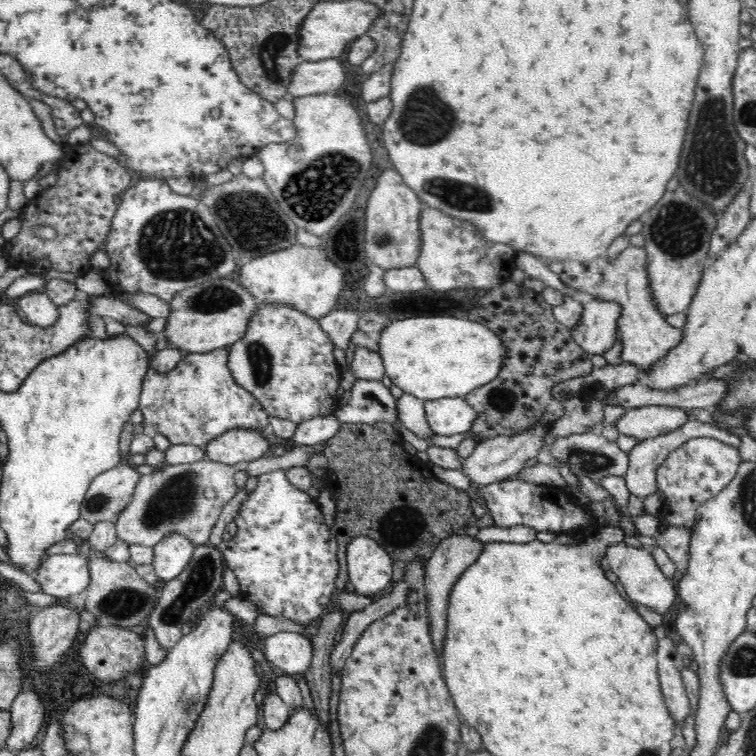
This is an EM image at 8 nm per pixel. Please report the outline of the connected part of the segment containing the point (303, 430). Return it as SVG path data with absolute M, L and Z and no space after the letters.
M334 415L310 418L310 420L298 424L289 444L314 446L314 444L320 444L320 442L327 442L340 432L341 424L342 422L338 421Z

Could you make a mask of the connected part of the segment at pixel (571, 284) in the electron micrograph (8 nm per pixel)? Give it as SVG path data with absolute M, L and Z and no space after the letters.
M630 246L620 256L613 257L611 260L608 260L607 252L605 256L600 256L600 259L584 263L584 266L582 266L582 263L572 264L570 262L570 266L566 266L566 264L556 263L554 260L538 260L555 272L568 288L579 290L582 301L602 300L617 304L621 308L621 316L616 320L616 340L622 343L620 357L622 357L622 362L632 363L632 366L636 366L640 374L644 373L644 376L650 374L652 372L651 368L683 339L683 329L674 328L671 324L668 324L667 318L664 318L664 314L660 313L660 310L656 307L656 299L652 296L651 291L652 284L648 279L647 253L643 248Z

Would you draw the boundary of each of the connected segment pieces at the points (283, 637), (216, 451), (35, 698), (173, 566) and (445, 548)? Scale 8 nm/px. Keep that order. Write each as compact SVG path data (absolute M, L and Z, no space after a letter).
M276 632L261 640L260 655L288 676L302 677L312 660L311 639L300 632Z
M230 428L222 436L216 436L204 446L206 458L232 467L240 462L252 462L262 458L273 444L268 436L254 428Z
M26 682L12 702L12 729L6 742L12 748L12 753L20 753L26 746L38 741L46 727L44 703L32 688L32 683Z
M168 533L164 540L158 540L152 546L154 560L152 566L162 582L174 580L192 560L193 544L179 533Z
M452 533L442 537L440 546L432 552L432 556L425 564L425 577L423 596L427 600L427 611L430 621L430 632L437 653L441 654L441 645L444 644L445 613L448 612L448 592L452 590L452 584L456 584L458 576L472 564L482 552L484 544L478 539L472 539L469 535Z

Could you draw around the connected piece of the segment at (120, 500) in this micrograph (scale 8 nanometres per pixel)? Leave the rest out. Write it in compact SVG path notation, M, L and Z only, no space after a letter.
M127 461L100 472L88 484L88 492L80 504L81 517L93 526L102 520L116 524L120 510L132 502L132 492L138 480L140 472Z

